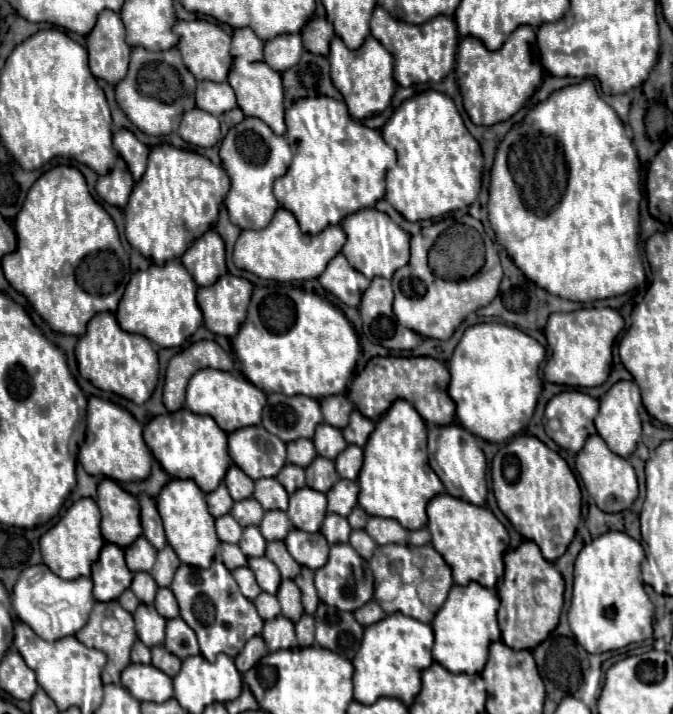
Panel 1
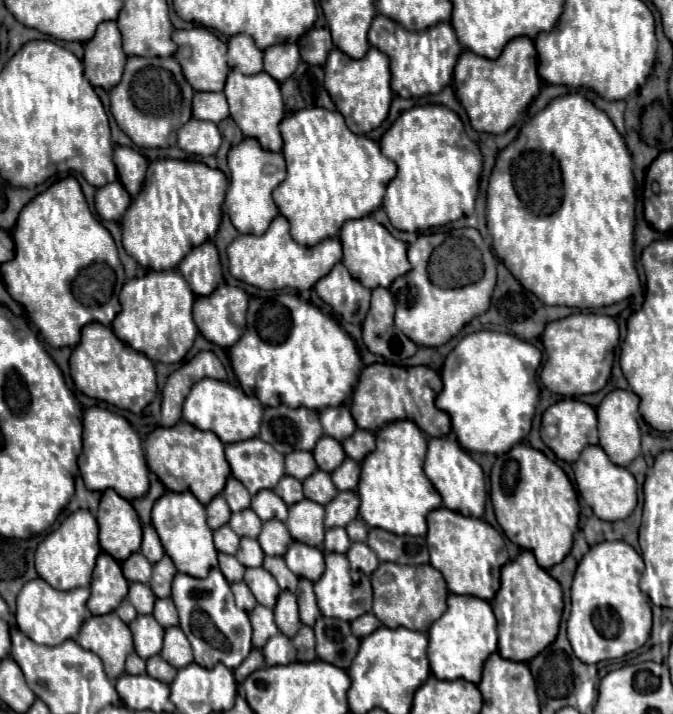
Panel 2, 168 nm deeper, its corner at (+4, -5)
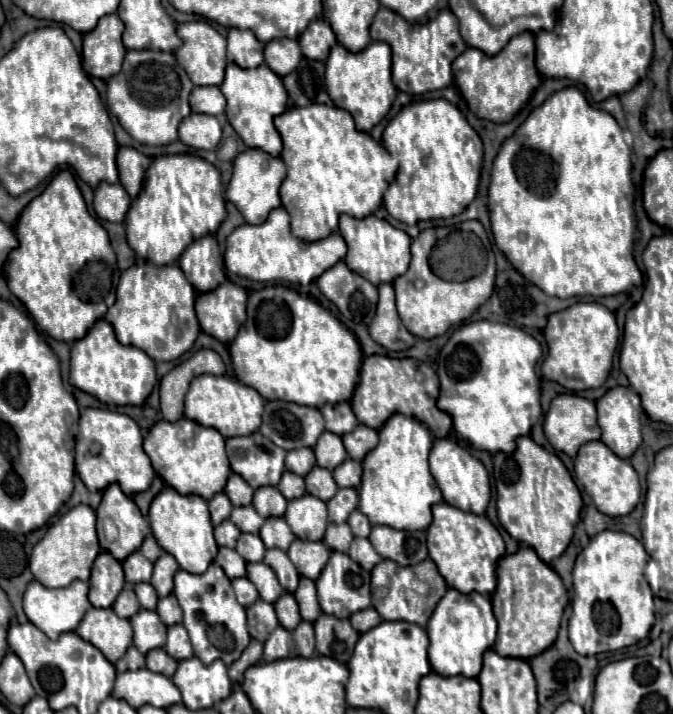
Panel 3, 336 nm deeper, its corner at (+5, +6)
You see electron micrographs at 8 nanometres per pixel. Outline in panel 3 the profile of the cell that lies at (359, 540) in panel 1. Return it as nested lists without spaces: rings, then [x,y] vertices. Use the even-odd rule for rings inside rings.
[[[355,538],[355,540],[351,542],[349,556],[351,556],[361,568],[367,568],[367,570],[373,570],[373,566],[383,560],[383,558],[375,552],[375,548],[371,546],[371,542],[369,542],[367,538]]]

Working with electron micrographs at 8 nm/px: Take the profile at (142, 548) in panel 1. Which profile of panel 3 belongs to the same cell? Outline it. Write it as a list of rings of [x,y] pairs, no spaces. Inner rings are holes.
[[[135,550],[131,556],[127,556],[123,560],[123,570],[125,570],[125,580],[131,584],[143,582],[143,580],[151,580],[151,568],[153,562],[149,562],[139,550]]]

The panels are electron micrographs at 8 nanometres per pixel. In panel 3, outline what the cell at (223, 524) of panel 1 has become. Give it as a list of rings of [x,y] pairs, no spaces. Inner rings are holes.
[[[225,520],[223,524],[215,526],[215,540],[217,540],[219,546],[235,548],[239,534],[241,534],[241,530],[239,530],[231,520]]]

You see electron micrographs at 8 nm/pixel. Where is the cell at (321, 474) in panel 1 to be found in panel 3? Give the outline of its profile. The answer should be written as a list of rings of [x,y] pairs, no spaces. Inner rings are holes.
[[[315,466],[307,476],[305,476],[305,484],[307,484],[307,492],[321,498],[323,502],[327,502],[335,492],[337,492],[337,484],[333,480],[333,474],[327,468],[319,468]]]

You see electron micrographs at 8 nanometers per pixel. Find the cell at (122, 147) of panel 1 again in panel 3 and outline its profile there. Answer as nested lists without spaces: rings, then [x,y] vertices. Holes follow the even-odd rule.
[[[121,146],[117,152],[117,170],[119,170],[119,182],[123,188],[127,188],[129,196],[135,198],[139,194],[139,188],[143,184],[143,176],[147,166],[151,164],[151,158],[141,154],[139,150],[131,146]]]

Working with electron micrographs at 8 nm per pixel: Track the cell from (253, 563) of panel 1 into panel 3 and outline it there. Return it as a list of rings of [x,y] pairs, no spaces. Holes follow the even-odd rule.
[[[255,562],[255,564],[247,564],[247,578],[255,584],[259,596],[267,602],[275,602],[283,588],[279,584],[279,580],[275,580],[275,572],[271,572],[271,568],[267,568],[267,564],[263,562]]]

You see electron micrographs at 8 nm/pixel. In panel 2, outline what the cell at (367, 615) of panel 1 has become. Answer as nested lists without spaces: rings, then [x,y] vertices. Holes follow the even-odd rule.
[[[366,613],[366,615],[362,615],[360,619],[356,619],[356,621],[352,621],[350,623],[352,625],[352,633],[356,635],[356,637],[366,637],[366,635],[370,635],[372,631],[376,631],[378,627],[380,627],[380,621],[372,615],[372,613]]]

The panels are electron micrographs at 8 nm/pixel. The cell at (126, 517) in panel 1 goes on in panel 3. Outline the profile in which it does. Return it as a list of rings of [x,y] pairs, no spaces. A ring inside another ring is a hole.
[[[109,484],[103,492],[103,500],[97,508],[97,536],[101,548],[111,552],[117,560],[125,560],[131,552],[135,552],[135,548],[141,546],[141,540],[143,540],[143,536],[147,536],[147,532],[151,532],[149,522],[143,518],[137,504],[133,502],[133,498],[127,496],[119,488],[119,484]]]

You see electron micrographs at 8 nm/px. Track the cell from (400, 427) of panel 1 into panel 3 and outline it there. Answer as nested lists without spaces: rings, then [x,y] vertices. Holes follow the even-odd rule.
[[[403,414],[391,416],[383,428],[379,428],[379,444],[363,458],[363,478],[359,486],[359,510],[369,518],[371,526],[383,524],[395,530],[427,530],[431,524],[431,506],[443,500],[427,464],[431,444],[431,432],[419,420]]]

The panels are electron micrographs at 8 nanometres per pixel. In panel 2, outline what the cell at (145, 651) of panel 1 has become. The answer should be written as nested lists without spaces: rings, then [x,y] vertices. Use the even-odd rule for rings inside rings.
[[[130,653],[126,659],[126,673],[128,675],[144,675],[146,673],[146,661],[140,659],[136,653]]]

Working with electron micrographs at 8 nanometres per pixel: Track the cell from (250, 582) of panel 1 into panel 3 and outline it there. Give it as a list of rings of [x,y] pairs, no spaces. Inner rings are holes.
[[[239,578],[239,580],[233,580],[233,590],[235,590],[235,596],[237,596],[237,600],[239,600],[239,604],[243,604],[245,608],[247,606],[251,606],[257,598],[259,598],[259,594],[257,594],[257,588],[251,584],[251,580],[249,578]]]

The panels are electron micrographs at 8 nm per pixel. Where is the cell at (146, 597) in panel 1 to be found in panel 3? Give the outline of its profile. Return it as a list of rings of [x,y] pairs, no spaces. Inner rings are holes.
[[[139,582],[139,584],[135,584],[135,594],[139,596],[139,604],[141,604],[143,608],[155,610],[155,604],[157,604],[159,596],[157,596],[155,588],[153,588],[149,582]]]

